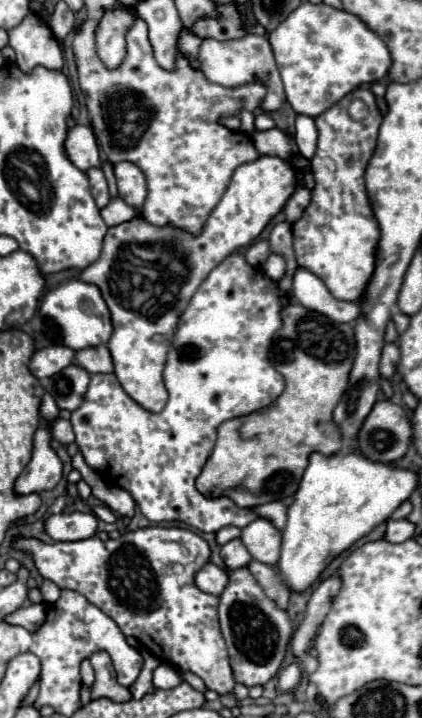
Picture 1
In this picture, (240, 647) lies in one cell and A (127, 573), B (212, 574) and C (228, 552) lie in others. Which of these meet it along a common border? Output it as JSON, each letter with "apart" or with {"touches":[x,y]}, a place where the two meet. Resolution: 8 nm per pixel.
{"A":{"touches":[224,641]},"B":{"touches":[225,585]},"C":{"touches":[238,568]}}

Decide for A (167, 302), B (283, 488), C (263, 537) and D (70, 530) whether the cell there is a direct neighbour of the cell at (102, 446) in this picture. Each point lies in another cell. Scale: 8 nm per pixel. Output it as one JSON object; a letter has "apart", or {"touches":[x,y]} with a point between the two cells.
{"A":{"touches":[168,349]},"B":{"touches":[244,415]},"C":{"touches":[249,523]},"D":"apart"}

